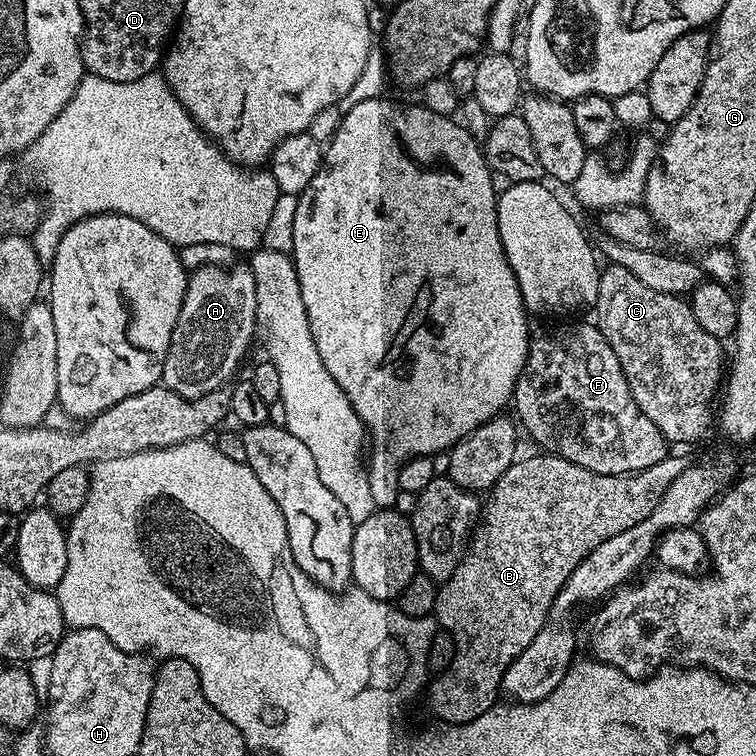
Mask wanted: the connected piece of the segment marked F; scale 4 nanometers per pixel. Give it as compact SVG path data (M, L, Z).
M574 321L558 322L556 326L548 326L538 331L535 329L529 337L527 358L519 378L516 380L512 399L513 409L516 408L516 412L514 411L515 417L519 420L523 431L525 428L531 438L543 447L541 448L543 451L566 458L567 461L574 462L575 465L586 466L586 470L594 470L594 474L623 476L646 470L650 466L654 466L654 462L662 462L662 458L670 455L668 439L658 430L658 426L654 426L654 422L650 422L650 418L646 418L646 414L642 414L638 402L634 402L634 394L626 382L626 374L622 374L622 366L618 362L618 354L614 354L614 350L610 350L610 342L606 342L606 338L600 333L600 329L596 327L595 323L588 322L586 324Z

